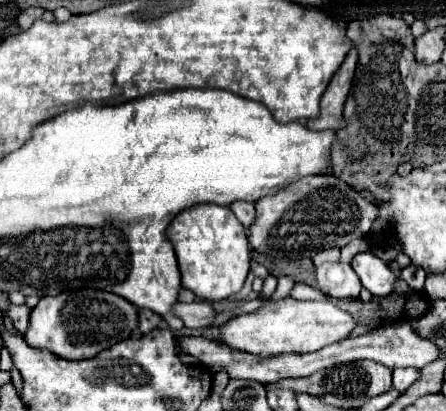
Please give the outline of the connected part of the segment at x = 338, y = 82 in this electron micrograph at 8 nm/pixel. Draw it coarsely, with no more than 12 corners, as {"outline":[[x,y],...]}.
{"outline":[[352,44],[320,100],[310,130],[340,130],[342,106],[354,78],[358,50]]}

